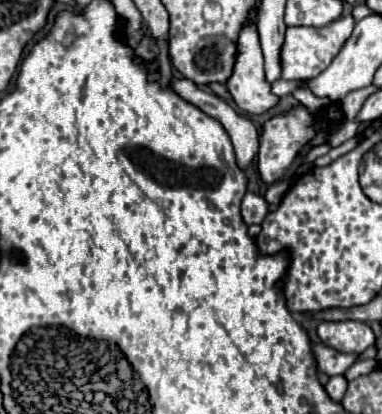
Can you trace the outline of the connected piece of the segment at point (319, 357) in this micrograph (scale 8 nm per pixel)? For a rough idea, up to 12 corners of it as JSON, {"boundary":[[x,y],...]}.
{"boundary":[[323,343],[311,347],[317,371],[343,375],[357,355],[339,353]]}

